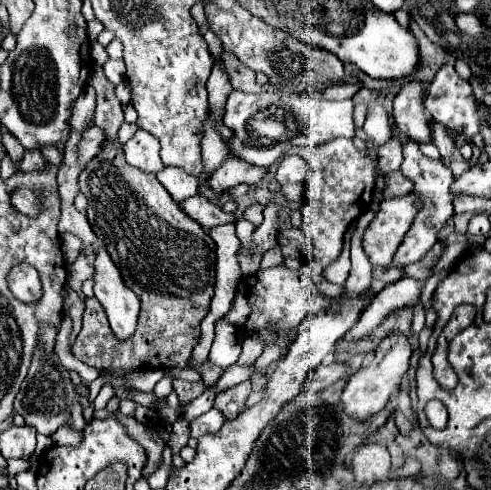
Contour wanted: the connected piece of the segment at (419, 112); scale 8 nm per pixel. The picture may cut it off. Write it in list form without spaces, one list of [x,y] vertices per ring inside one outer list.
[[[412,81],[406,83],[394,97],[394,125],[402,137],[410,137],[418,143],[432,141],[432,127],[428,115],[424,113],[424,91],[428,83]]]

